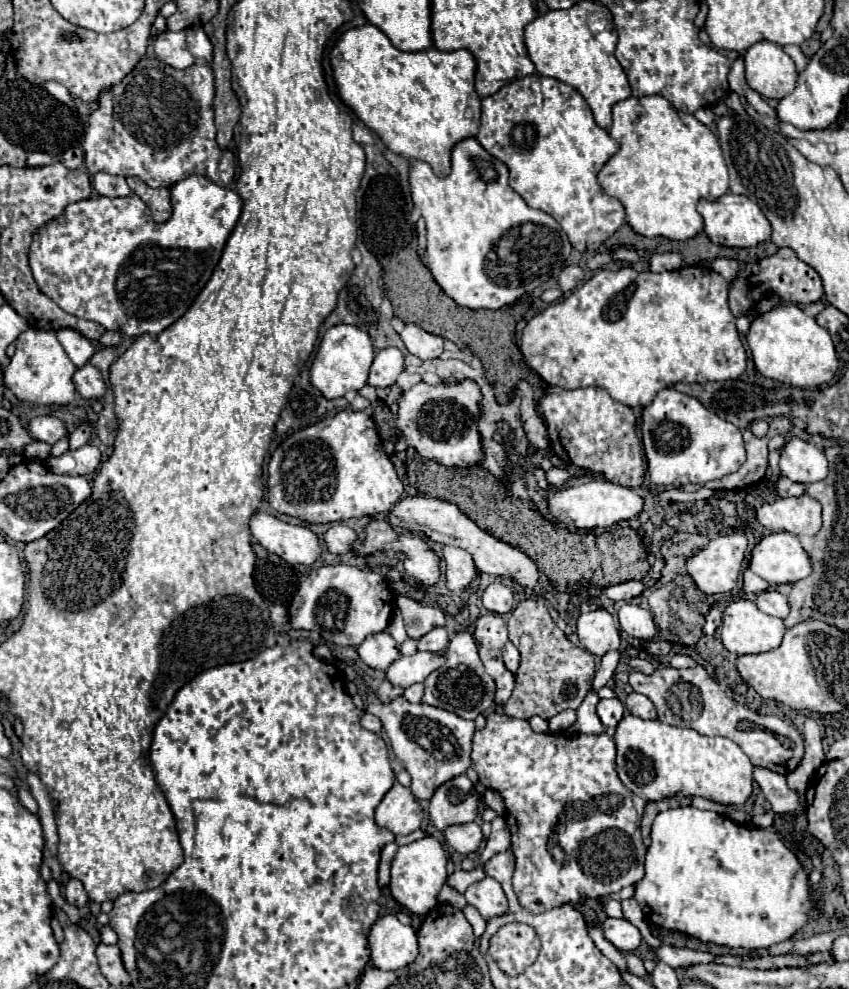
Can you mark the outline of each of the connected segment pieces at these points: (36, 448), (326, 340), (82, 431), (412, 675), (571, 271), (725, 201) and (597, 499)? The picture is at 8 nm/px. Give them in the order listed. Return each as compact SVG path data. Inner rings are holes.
M32 442L26 446L26 458L28 460L34 460L34 462L44 462L50 454L50 444L46 442Z
M348 324L332 326L324 332L316 358L310 366L310 382L314 384L314 388L322 392L322 396L326 396L326 400L342 398L350 390L358 392L362 386L366 386L372 358L374 358L374 348L368 332Z
M80 424L80 428L76 428L76 430L70 434L70 450L78 450L78 448L82 448L82 446L88 442L90 432L92 432L92 426L88 426L88 424Z
M416 652L412 656L400 656L386 670L386 680L408 688L416 682L424 682L430 672L442 668L442 654L438 652Z
M566 266L558 276L558 284L564 292L574 290L582 280L584 280L584 270L580 266Z
M728 192L722 198L718 198L716 202L700 200L698 212L704 218L704 234L708 234L708 238L714 244L736 246L736 248L752 248L752 246L758 246L760 242L766 242L772 234L770 222L766 220L764 212L758 208L758 204L754 204L746 196L736 196L736 194Z
M594 478L580 486L556 490L556 492L548 494L548 498L550 498L552 516L560 524L566 524L568 528L570 528L570 524L574 524L578 530L606 528L606 526L614 526L622 520L636 520L640 516L640 512L644 510L644 498L636 490L624 488L624 486L608 482L604 478Z

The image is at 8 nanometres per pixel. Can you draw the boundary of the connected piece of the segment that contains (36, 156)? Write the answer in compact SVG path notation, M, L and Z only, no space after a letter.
M30 152L27 155L27 166L29 167L41 167L58 161L59 158L57 156L44 152Z

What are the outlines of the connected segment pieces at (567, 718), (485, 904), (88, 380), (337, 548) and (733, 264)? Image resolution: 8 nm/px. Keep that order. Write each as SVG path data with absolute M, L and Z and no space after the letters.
M564 710L564 712L556 714L556 716L550 720L550 732L552 732L552 734L562 734L562 732L568 730L574 722L576 722L576 712L574 712L574 710Z
M488 876L484 880L472 884L466 890L464 898L466 898L466 902L470 906L474 906L480 912L480 916L486 922L490 918L494 918L494 916L504 916L506 914L506 908L508 908L506 894L502 892L502 886L498 884L498 880L488 878Z
M86 364L80 370L76 370L74 382L84 400L102 400L106 394L104 378L102 378L100 370L92 364Z
M334 524L326 534L324 534L324 544L328 552L332 554L348 554L354 548L354 540L358 538L356 530L346 526L346 524Z
M716 258L710 262L710 268L714 272L718 272L720 276L724 276L726 280L732 280L738 272L738 262L736 260L730 260L730 258Z

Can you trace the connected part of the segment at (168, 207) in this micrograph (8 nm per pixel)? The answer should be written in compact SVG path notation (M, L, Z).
M128 178L128 186L132 188L134 194L138 194L142 198L142 202L150 208L154 222L162 224L172 216L172 204L169 188L150 188L148 184L144 184L138 178Z

